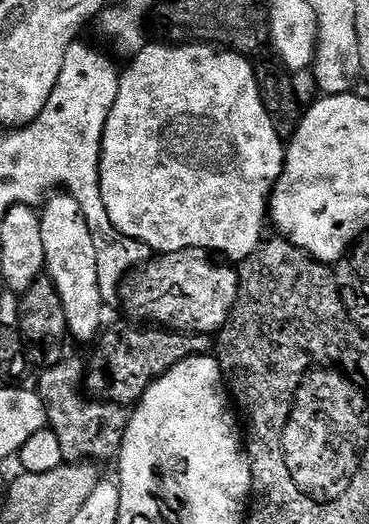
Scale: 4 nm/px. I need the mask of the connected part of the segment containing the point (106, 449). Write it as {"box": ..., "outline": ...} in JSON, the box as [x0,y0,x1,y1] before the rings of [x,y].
{"box":[36,359,128,463],"outline":[[[63,359],[59,365],[41,370],[37,375],[36,391],[46,404],[48,428],[60,439],[60,451],[63,462],[77,463],[88,461],[103,463],[117,458],[122,449],[122,440],[128,420],[128,413],[121,405],[112,405],[97,399],[91,399],[84,392],[83,381],[87,366],[78,361]]]}

